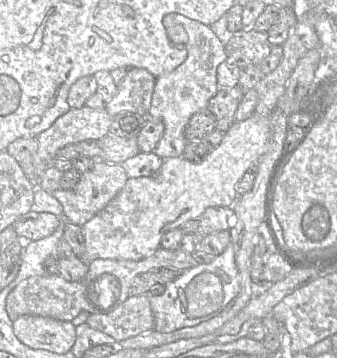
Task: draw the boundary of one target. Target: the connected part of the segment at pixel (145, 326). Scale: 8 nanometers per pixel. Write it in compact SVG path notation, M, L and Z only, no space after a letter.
M148 294L130 295L107 314L90 313L86 323L113 337L117 342L154 330Z

